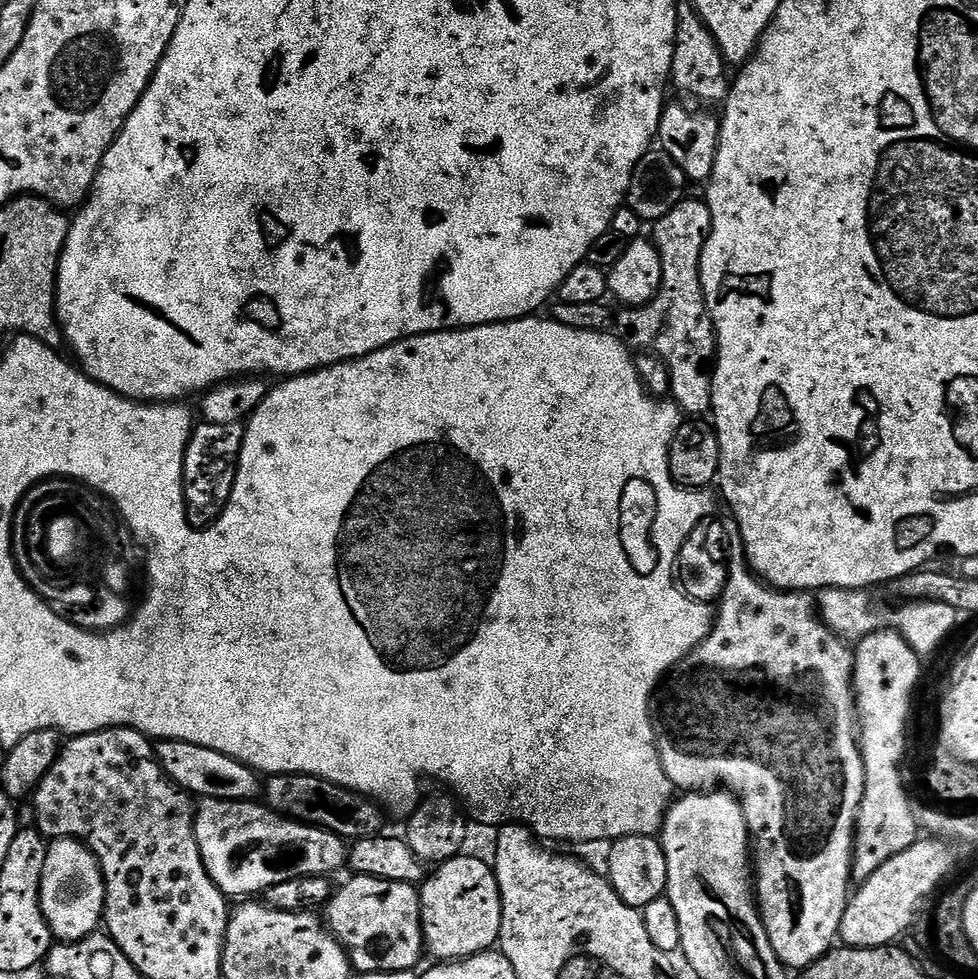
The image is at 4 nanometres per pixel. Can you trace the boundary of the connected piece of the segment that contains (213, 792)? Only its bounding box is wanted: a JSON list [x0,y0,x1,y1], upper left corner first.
[155,740,262,801]

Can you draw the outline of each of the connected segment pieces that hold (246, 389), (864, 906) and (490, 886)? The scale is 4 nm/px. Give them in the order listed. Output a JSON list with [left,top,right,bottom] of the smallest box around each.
[[184,378,270,526],[839,838,956,948],[419,854,502,962]]

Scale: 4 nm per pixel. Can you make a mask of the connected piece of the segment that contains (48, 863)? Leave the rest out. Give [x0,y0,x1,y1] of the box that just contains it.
[40,840,104,942]

